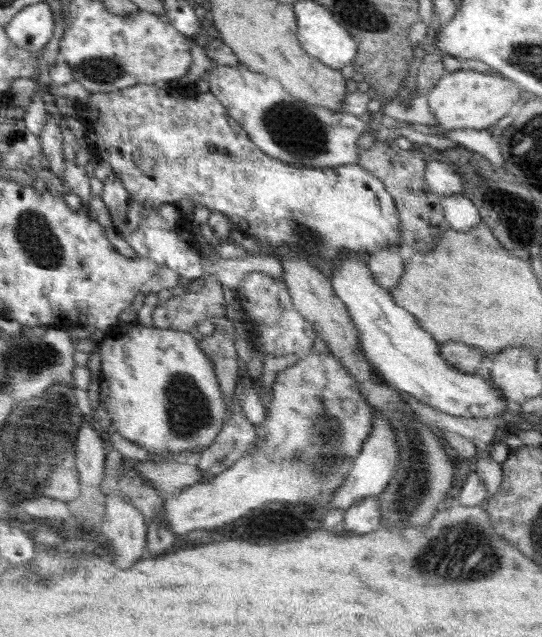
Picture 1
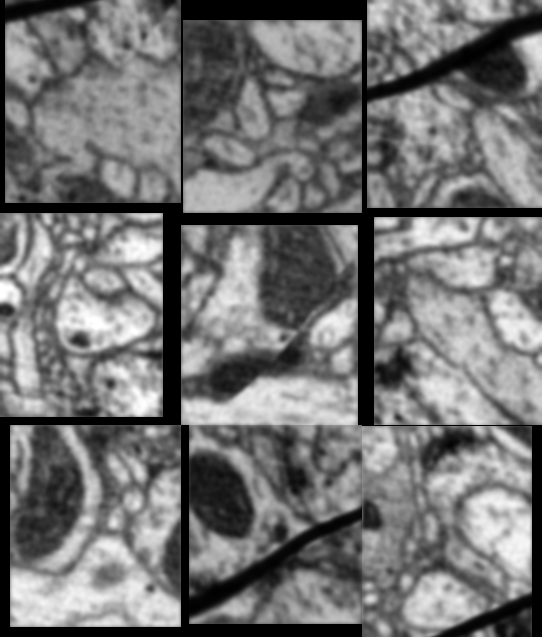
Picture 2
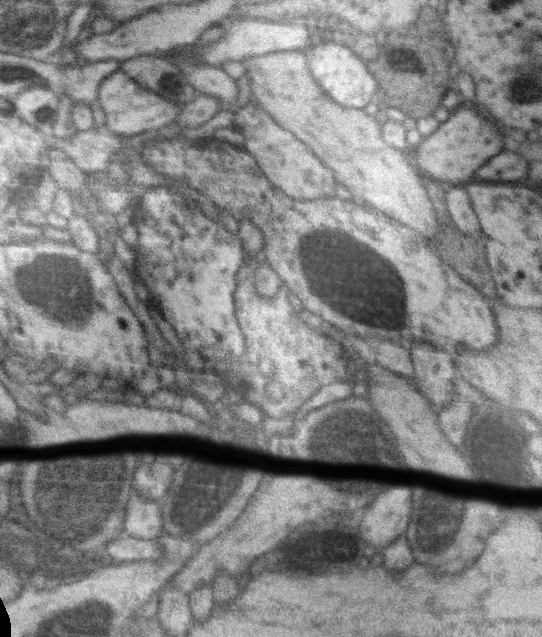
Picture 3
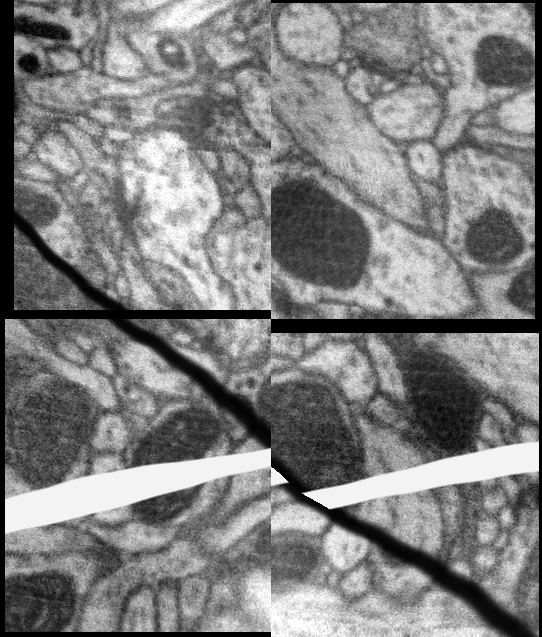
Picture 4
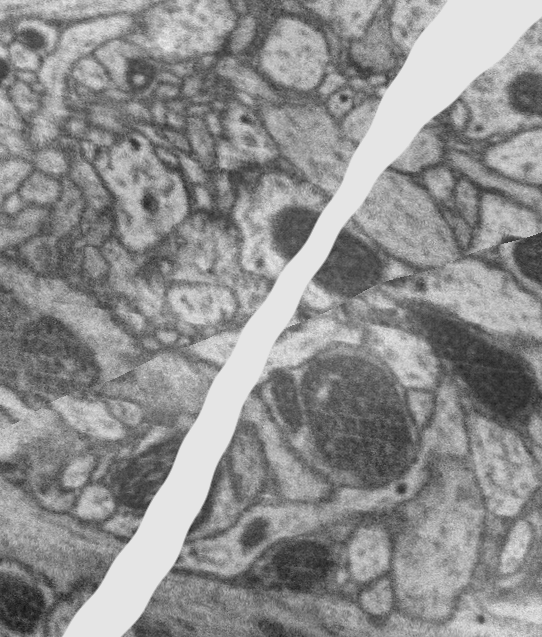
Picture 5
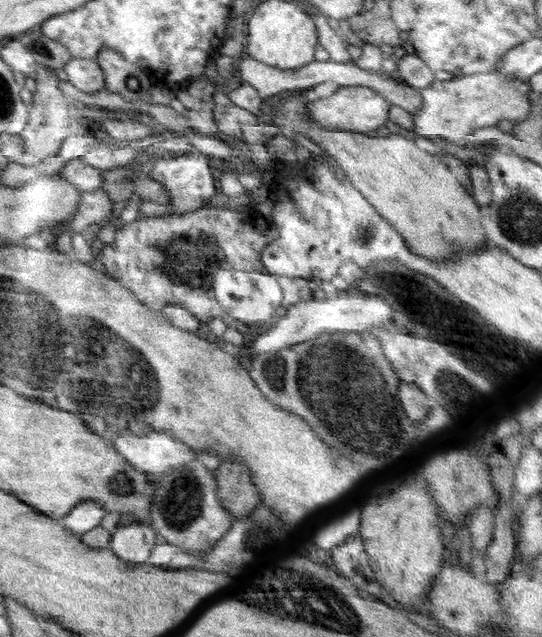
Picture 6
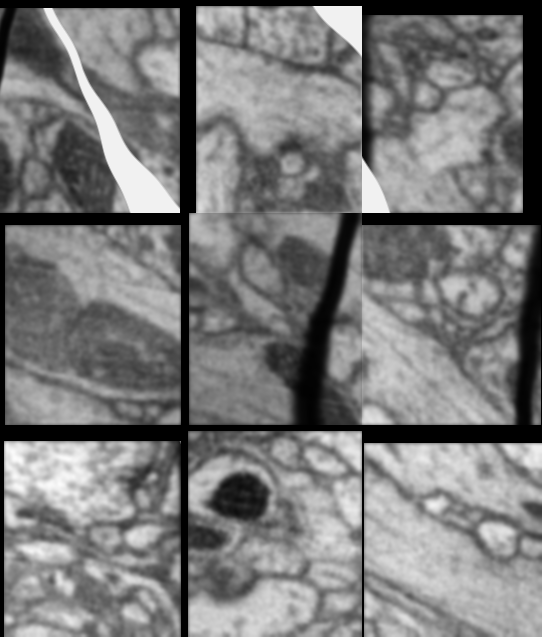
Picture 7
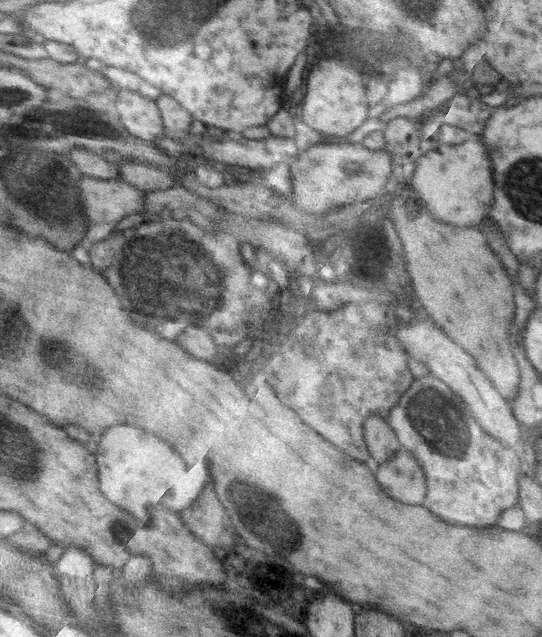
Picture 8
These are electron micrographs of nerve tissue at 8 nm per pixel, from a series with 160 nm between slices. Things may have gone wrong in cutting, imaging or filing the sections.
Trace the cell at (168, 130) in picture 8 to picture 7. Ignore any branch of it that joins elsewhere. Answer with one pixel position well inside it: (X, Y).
(18, 515)

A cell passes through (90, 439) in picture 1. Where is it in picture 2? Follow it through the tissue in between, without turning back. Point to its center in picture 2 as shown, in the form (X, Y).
(255, 117)

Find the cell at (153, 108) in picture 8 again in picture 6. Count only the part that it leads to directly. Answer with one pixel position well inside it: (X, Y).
(84, 75)

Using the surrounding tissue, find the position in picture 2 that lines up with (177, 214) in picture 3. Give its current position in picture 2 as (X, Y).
(335, 430)

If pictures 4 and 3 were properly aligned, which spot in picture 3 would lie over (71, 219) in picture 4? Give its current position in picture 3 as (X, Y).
(96, 291)

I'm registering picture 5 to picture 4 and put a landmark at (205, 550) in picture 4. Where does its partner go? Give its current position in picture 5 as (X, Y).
(222, 561)

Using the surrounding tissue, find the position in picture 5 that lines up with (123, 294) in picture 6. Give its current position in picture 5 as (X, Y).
(91, 297)

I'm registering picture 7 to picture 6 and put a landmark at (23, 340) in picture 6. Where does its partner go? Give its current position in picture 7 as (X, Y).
(42, 318)

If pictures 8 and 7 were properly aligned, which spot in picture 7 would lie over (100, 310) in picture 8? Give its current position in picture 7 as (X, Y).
(143, 292)

